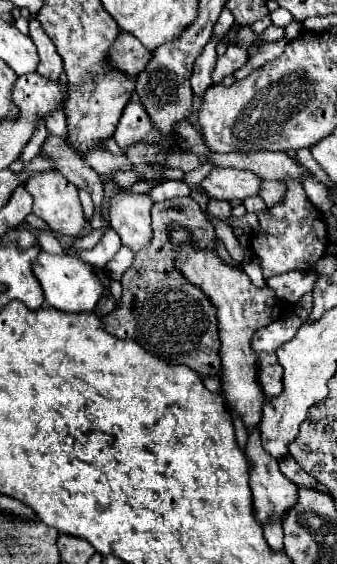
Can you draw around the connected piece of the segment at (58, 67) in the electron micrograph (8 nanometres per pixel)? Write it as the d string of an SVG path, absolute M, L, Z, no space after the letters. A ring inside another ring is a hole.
M36 18L30 20L30 34L32 42L38 48L38 56L40 56L40 64L36 68L36 72L44 78L52 78L58 80L62 74L62 58L56 52L52 40L46 36L46 32L42 32L42 26L36 22Z

